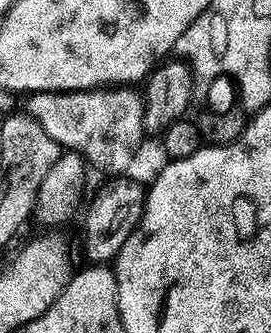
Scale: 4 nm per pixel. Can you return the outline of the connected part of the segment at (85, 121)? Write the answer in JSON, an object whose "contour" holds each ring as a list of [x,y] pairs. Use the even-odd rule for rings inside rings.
{"contour":[[[107,86],[97,88],[89,92],[32,92],[25,97],[25,115],[30,116],[48,133],[63,149],[81,152],[91,165],[94,164],[106,174],[122,174],[127,171],[126,167],[134,160],[134,151],[138,143],[144,137],[142,127],[142,101],[143,97],[134,93],[135,89],[130,86]]]}

